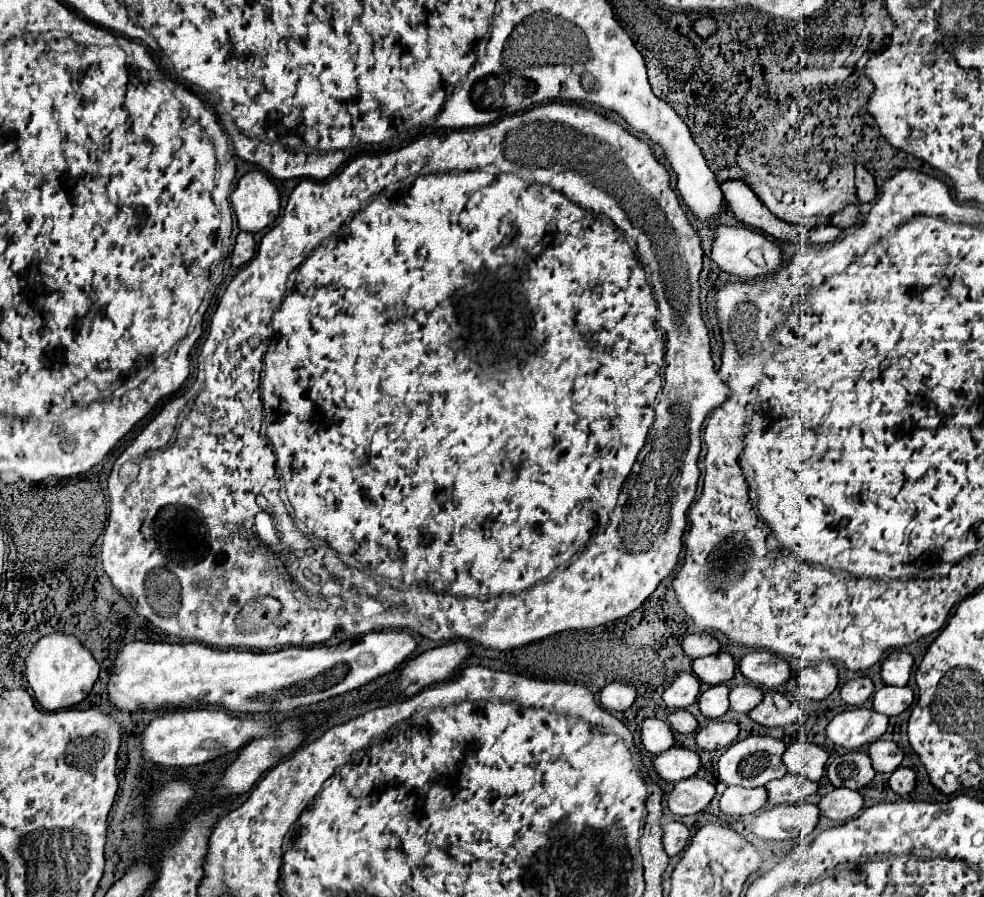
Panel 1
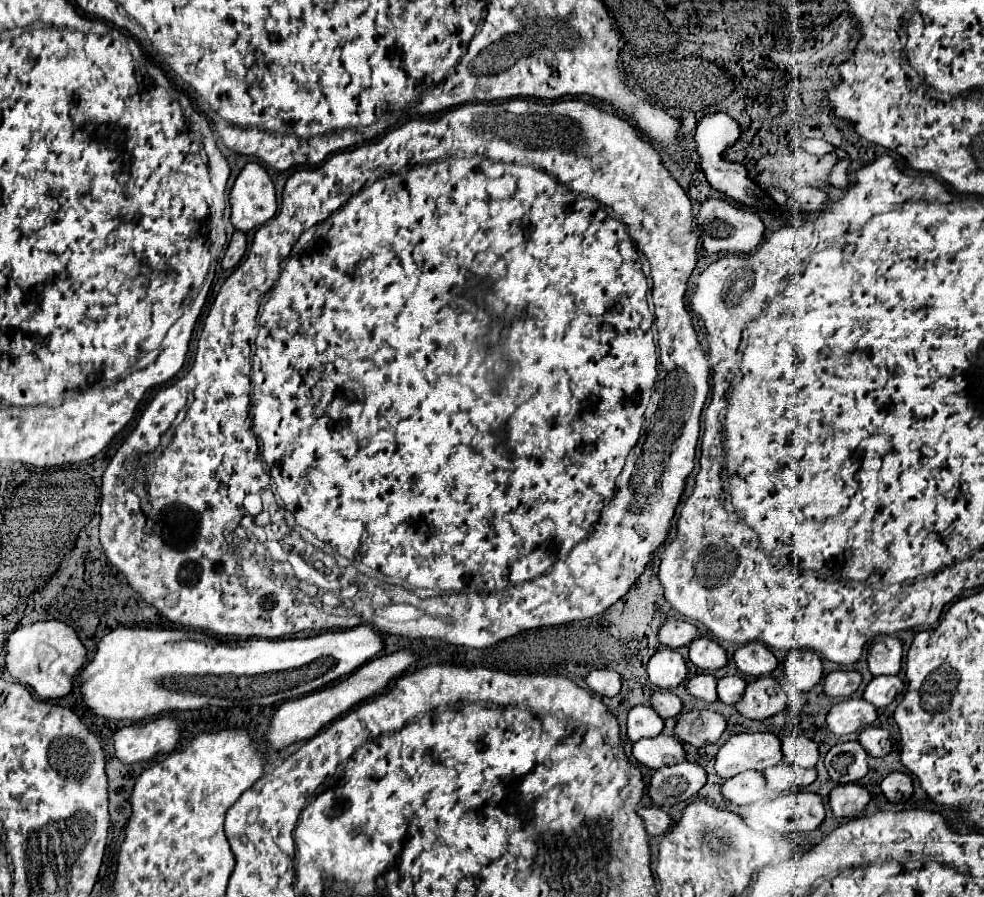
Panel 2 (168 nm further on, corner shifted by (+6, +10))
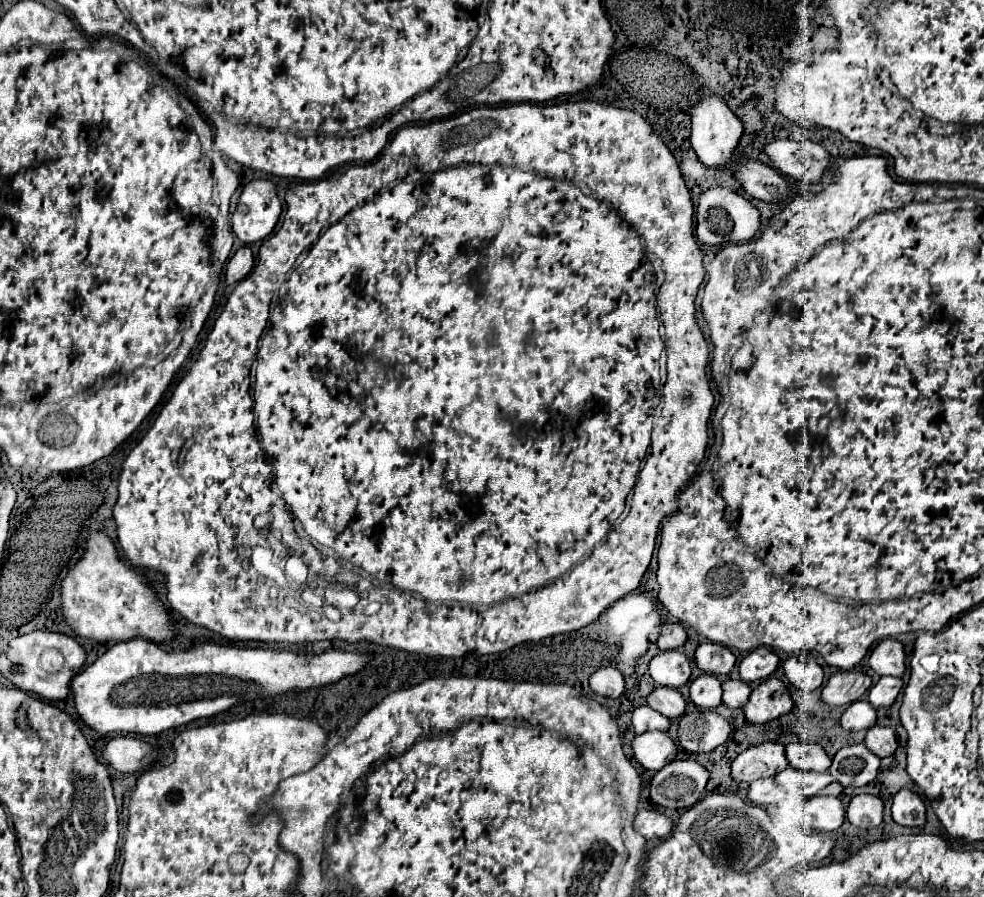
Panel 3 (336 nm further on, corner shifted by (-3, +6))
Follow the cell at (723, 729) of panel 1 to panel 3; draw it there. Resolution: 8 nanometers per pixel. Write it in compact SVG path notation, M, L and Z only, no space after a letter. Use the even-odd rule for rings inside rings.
M694 710L680 716L678 740L686 752L712 752L724 744L730 724L712 710Z

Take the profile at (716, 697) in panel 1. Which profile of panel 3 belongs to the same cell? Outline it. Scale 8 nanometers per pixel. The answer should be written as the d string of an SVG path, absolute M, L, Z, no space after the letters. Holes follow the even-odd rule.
M704 674L690 684L690 700L700 708L716 708L722 704L722 684L716 676Z

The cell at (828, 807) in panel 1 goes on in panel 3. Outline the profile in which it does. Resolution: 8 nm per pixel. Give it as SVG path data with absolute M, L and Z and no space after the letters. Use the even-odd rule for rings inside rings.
M872 794L854 796L848 804L846 818L858 828L876 828L882 824L884 816L884 802Z

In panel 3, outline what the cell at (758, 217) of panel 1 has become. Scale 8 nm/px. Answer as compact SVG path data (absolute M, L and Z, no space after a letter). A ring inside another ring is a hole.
M706 94L700 102L692 104L690 110L690 142L694 152L698 154L700 162L714 168L714 166L728 166L734 162L734 150L742 136L742 122L732 114L726 102L720 96Z

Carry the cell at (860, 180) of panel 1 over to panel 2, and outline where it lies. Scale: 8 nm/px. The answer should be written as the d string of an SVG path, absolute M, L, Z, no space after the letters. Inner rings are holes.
M845 154L845 158L839 158L837 166L833 168L828 182L835 188L846 189L847 186L851 184L851 180L849 180L849 164L851 164L851 160L849 160L849 156Z

